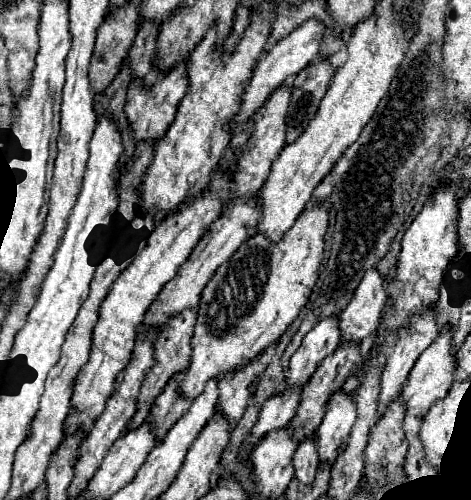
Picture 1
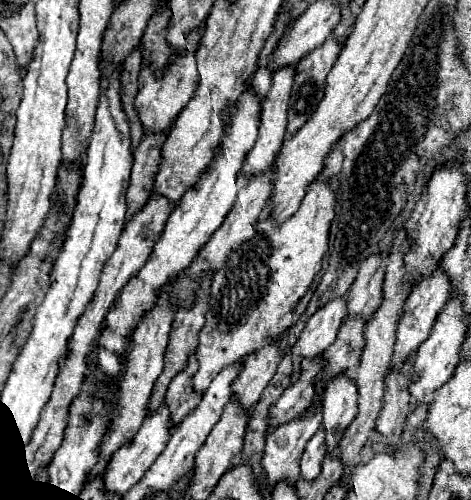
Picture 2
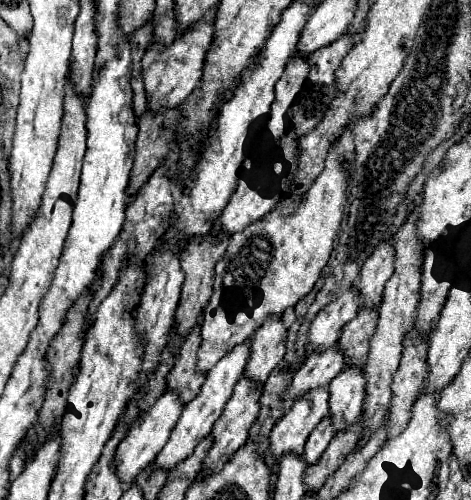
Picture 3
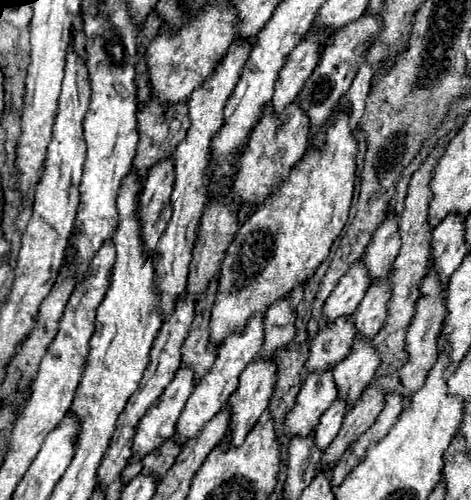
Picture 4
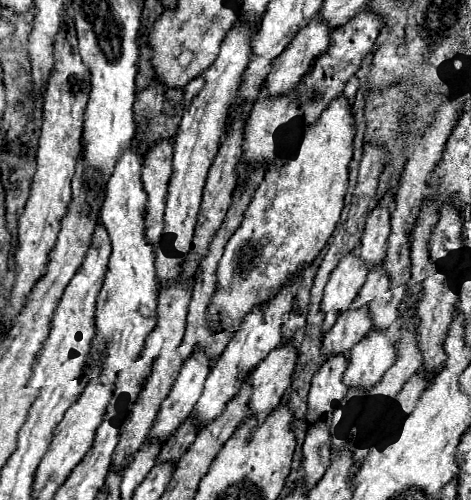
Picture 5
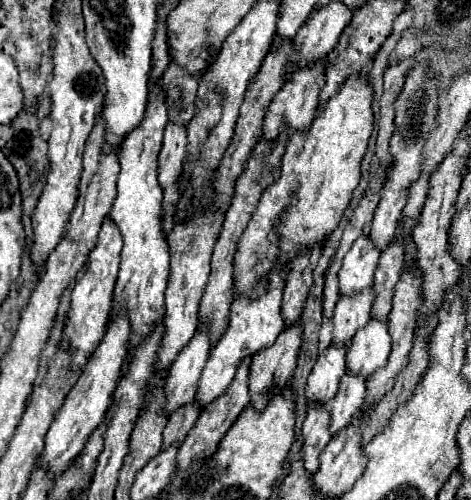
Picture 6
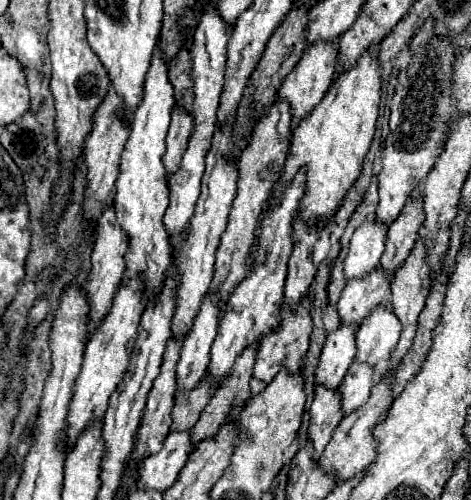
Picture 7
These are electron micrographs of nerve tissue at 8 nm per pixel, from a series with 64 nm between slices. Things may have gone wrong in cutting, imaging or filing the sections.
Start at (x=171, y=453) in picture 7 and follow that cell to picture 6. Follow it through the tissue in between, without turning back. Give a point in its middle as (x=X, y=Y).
(x=159, y=472)

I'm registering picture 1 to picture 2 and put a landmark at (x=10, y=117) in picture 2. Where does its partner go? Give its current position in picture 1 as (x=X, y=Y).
(x=8, y=111)

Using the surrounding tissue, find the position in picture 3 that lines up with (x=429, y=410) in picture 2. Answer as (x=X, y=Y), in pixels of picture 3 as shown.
(x=431, y=416)

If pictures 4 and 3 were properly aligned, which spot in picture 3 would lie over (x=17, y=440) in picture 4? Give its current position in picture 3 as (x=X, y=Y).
(x=19, y=434)

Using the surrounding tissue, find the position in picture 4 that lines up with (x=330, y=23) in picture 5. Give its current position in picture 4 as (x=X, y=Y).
(x=341, y=15)

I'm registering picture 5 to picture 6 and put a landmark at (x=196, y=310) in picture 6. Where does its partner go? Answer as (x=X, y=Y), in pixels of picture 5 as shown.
(x=187, y=312)

